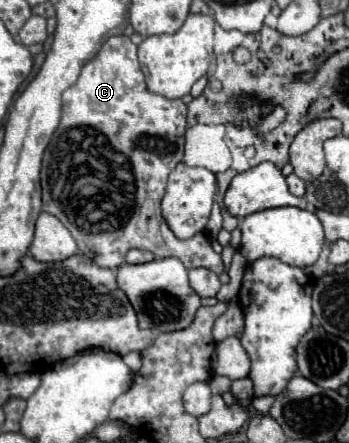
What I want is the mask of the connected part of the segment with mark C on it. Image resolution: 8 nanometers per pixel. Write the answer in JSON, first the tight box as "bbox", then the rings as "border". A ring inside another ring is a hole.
{"bbox":[42,35,224,273],"border":[[[116,35],[116,37],[110,37],[100,53],[88,61],[82,71],[80,71],[80,77],[78,81],[64,91],[62,95],[62,121],[58,125],[58,129],[54,131],[46,151],[44,151],[44,159],[42,159],[42,209],[46,213],[52,213],[54,217],[58,217],[64,227],[72,233],[74,241],[78,243],[78,249],[80,253],[92,257],[92,261],[98,265],[98,267],[108,267],[108,269],[114,269],[118,265],[124,263],[124,257],[130,249],[144,249],[144,251],[152,251],[158,259],[164,259],[164,257],[176,257],[184,263],[186,269],[194,269],[194,267],[206,267],[206,269],[212,269],[214,273],[222,273],[224,271],[224,265],[222,265],[222,257],[212,249],[206,233],[196,233],[194,237],[190,239],[178,239],[168,223],[164,221],[162,213],[160,213],[160,201],[164,197],[164,189],[166,189],[166,181],[168,181],[168,175],[170,171],[182,161],[182,155],[184,155],[184,131],[186,131],[186,105],[180,101],[180,99],[166,99],[162,95],[154,95],[146,89],[146,83],[144,83],[144,73],[140,69],[140,63],[138,63],[138,57],[136,57],[136,45],[126,37],[126,35]]]}

